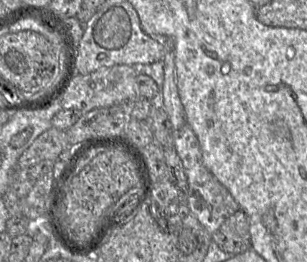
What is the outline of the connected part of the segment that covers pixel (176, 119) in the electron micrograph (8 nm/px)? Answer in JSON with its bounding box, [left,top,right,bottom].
[150,35,186,131]

